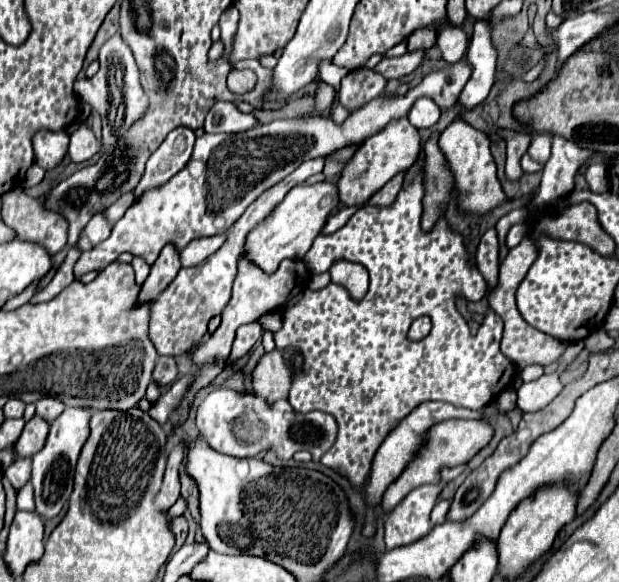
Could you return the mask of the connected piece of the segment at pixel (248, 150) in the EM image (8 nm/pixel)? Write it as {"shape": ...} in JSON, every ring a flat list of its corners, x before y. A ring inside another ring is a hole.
{"shape":[[463,61,451,65,449,69,433,71,405,95,383,93,379,99,367,103,363,111,355,111,355,115,349,115,343,125,335,125,329,117,315,115,307,119,273,121,267,125,257,125,243,133,205,133,197,139,193,157,189,159,185,169,181,169,165,185,145,191,143,197,135,201,127,209,127,213,113,225,109,239,81,255,81,259,75,263,75,279,93,269,105,269,125,251,139,255,147,259,149,265,153,265,165,243,173,243,181,251,191,239,225,233,227,227,231,227,231,223,235,223,235,219,243,215,251,201,255,201,265,189,285,179,291,171,295,171,295,167,299,167,299,163,315,159,319,155,327,157,335,149,351,143,363,143,367,137,379,133,395,117,407,117,413,103,421,97,433,99,441,109,451,107,465,87,469,75,471,65]]}

